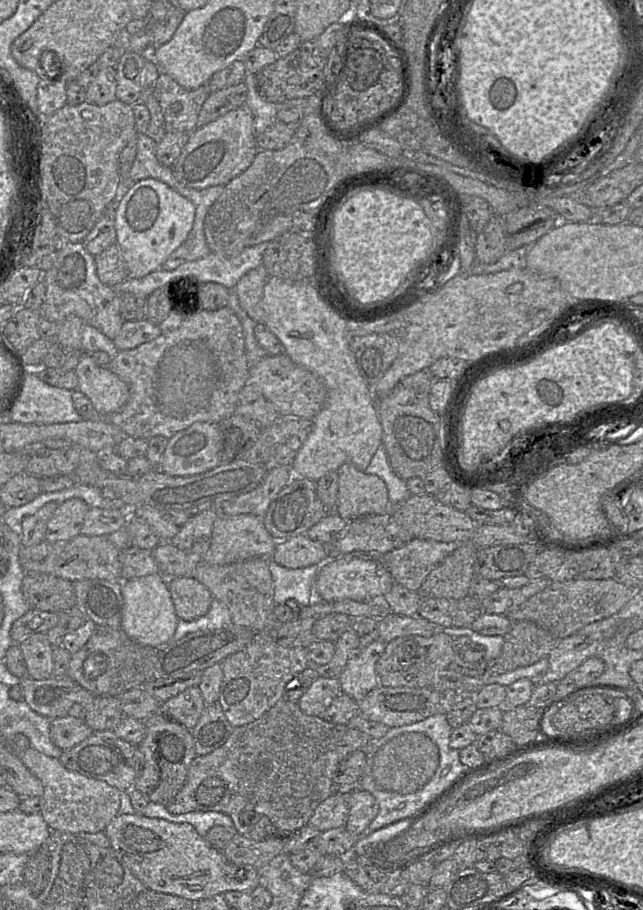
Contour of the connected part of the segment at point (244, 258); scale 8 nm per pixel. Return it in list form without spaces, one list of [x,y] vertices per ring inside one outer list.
[[[263,242],[244,249],[234,258],[219,257],[215,254],[208,254],[197,261],[186,262],[174,269],[172,276],[183,274],[198,283],[218,283],[234,290],[237,282],[250,270],[262,266],[264,251],[269,242]]]

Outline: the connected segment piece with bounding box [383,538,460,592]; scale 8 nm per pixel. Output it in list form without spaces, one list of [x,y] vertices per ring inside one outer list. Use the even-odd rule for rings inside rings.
[[[412,539],[404,546],[383,555],[383,562],[389,570],[394,583],[400,584],[410,591],[418,592],[421,585],[448,555],[455,551],[460,543],[438,542],[430,539]]]

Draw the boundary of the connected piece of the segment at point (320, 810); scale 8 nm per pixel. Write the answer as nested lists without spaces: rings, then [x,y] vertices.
[[[333,793],[315,809],[308,824],[323,832],[332,828],[345,827],[347,820],[347,795]]]

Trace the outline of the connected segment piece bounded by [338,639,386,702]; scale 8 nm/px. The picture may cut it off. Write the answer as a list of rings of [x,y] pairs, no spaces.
[[[375,640],[362,651],[357,651],[349,659],[347,665],[339,676],[342,693],[350,696],[356,702],[361,701],[370,691],[378,687],[379,681],[376,673],[376,663],[385,650],[386,643]]]

